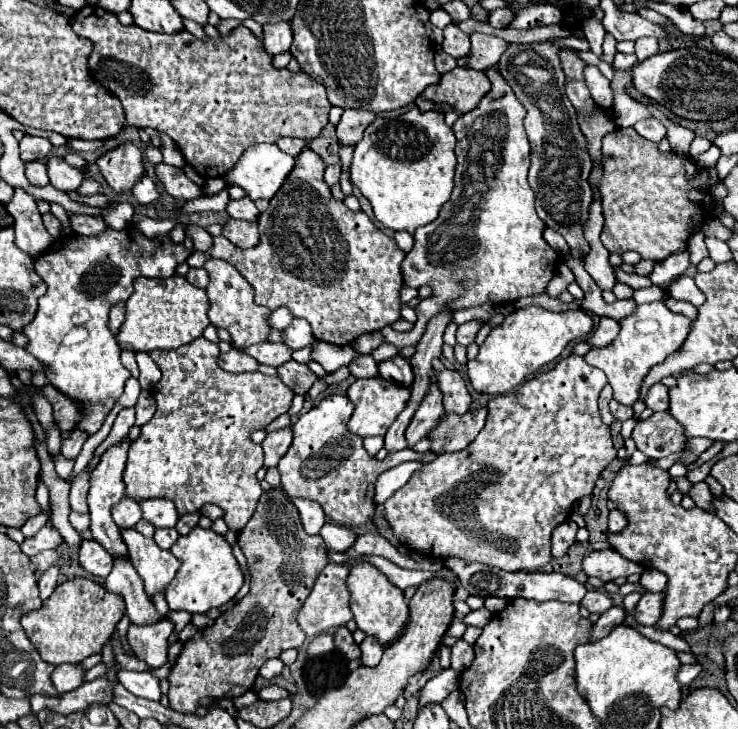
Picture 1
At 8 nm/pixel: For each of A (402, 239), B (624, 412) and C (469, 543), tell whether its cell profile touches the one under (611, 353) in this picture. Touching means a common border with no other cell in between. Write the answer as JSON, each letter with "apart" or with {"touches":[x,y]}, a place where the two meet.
{"A":"apart","B":{"touches":[621,403]},"C":{"touches":[596,367]}}

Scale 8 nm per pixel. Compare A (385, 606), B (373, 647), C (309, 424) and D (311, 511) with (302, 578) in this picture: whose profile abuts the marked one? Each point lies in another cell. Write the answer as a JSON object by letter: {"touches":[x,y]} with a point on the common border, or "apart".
{"A":"apart","B":"apart","C":{"touches":[284,491]},"D":{"touches":[300,519]}}

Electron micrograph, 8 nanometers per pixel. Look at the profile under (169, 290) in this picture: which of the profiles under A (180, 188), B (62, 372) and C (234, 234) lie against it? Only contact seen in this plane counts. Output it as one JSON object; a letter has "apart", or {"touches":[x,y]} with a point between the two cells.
{"A":"apart","B":{"touches":[146,277]},"C":"apart"}

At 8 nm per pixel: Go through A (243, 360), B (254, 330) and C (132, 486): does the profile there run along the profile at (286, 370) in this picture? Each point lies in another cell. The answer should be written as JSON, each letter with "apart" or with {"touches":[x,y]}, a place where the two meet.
{"A":"apart","B":"apart","C":{"touches":[285,384]}}

